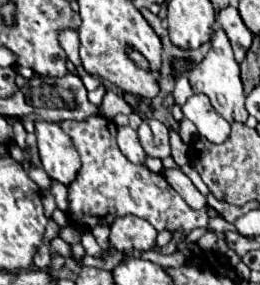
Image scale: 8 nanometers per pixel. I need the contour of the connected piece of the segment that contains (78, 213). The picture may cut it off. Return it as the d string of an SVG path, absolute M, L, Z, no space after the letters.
M91 116L83 122L73 122L73 120L61 122L61 128L71 136L81 156L81 168L75 180L67 186L69 188L67 216L71 224L77 226L77 230L79 228L89 230L91 222L101 226L111 226L115 218L133 214L147 220L157 232L169 230L171 234L175 234L175 230L181 230L181 238L177 240L177 250L183 250L189 244L187 234L199 226L209 224L207 207L203 210L189 208L185 200L167 184L163 174L155 174L143 164L133 164L121 154L115 142L117 136L115 122L107 120L105 116Z

